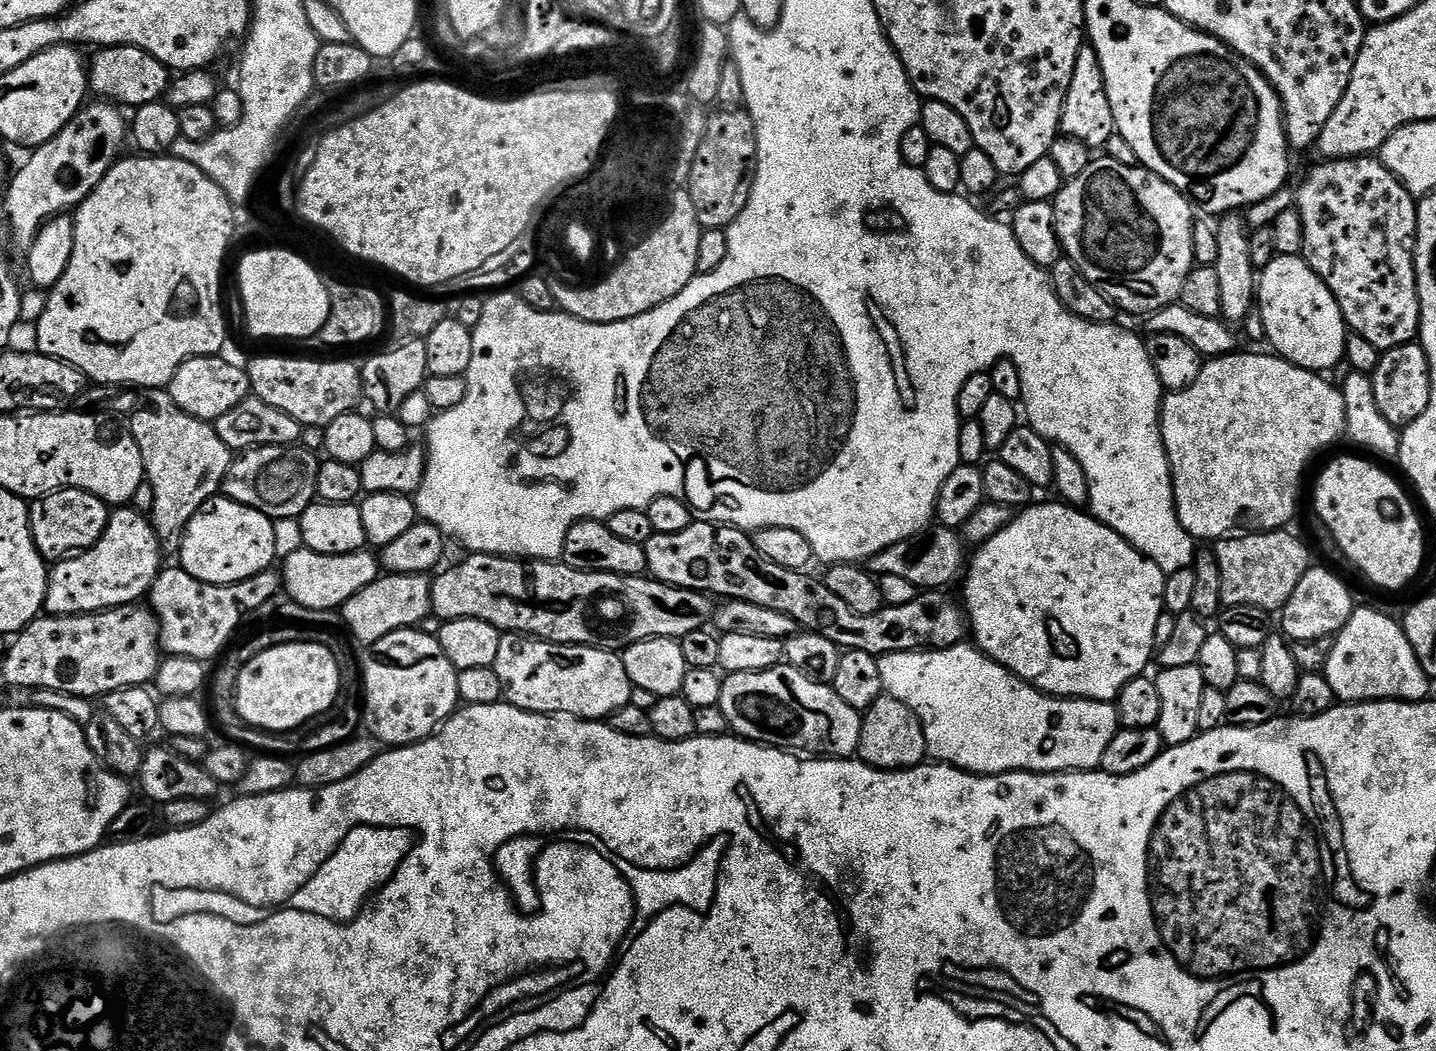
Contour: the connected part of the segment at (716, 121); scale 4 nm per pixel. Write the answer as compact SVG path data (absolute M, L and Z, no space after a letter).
M720 110L717 113L717 116L707 117L704 136L688 175L688 193L694 202L694 214L698 214L698 222L704 230L727 230L738 214L746 210L756 167L756 127L752 117L744 110Z

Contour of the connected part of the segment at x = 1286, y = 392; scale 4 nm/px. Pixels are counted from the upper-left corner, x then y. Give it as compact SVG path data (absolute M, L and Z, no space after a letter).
M1237 350L1231 356L1218 356L1209 359L1205 363L1204 369L1198 374L1198 378L1194 378L1194 382L1190 386L1186 386L1181 392L1168 392L1163 397L1160 406L1160 429L1172 471L1176 513L1181 526L1197 542L1203 542L1203 540L1219 542L1237 530L1247 530L1249 533L1254 533L1287 529L1288 523L1296 516L1296 499L1300 496L1300 479L1304 476L1304 467L1311 462L1315 452L1330 447L1340 435L1343 437L1346 432L1347 412L1343 402L1343 394L1341 389L1332 383L1331 379L1325 378L1321 373L1300 368L1279 354L1263 356L1260 350L1252 351L1256 352Z

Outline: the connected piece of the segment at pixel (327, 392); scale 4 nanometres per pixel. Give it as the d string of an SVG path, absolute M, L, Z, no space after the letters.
M256 356L246 364L251 395L266 402L266 406L274 406L274 410L282 410L282 414L290 414L290 418L294 418L301 426L323 429L334 422L334 418L342 418L342 414L353 411L357 407L356 403L361 403L360 370L359 363L351 364L348 360L291 360L288 356Z

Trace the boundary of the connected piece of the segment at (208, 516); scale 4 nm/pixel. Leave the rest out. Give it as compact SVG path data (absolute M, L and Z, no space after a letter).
M217 494L190 518L178 553L179 567L185 568L194 578L211 584L242 582L254 574L269 571L275 565L272 563L278 560L274 554L272 522L266 514Z

